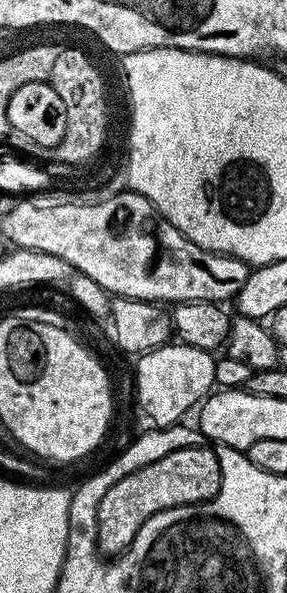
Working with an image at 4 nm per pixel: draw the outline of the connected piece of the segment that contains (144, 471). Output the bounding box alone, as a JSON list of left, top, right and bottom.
[96,445,222,558]

